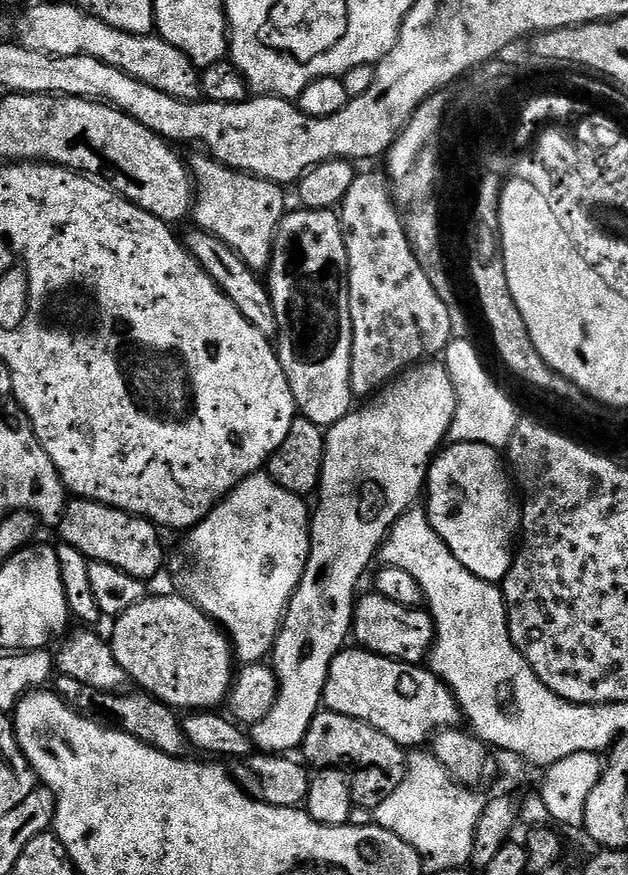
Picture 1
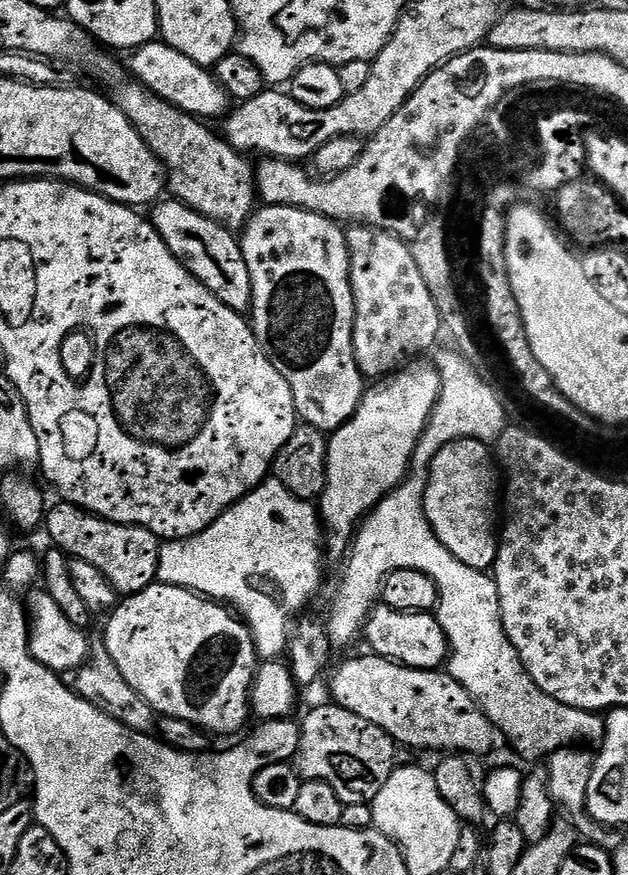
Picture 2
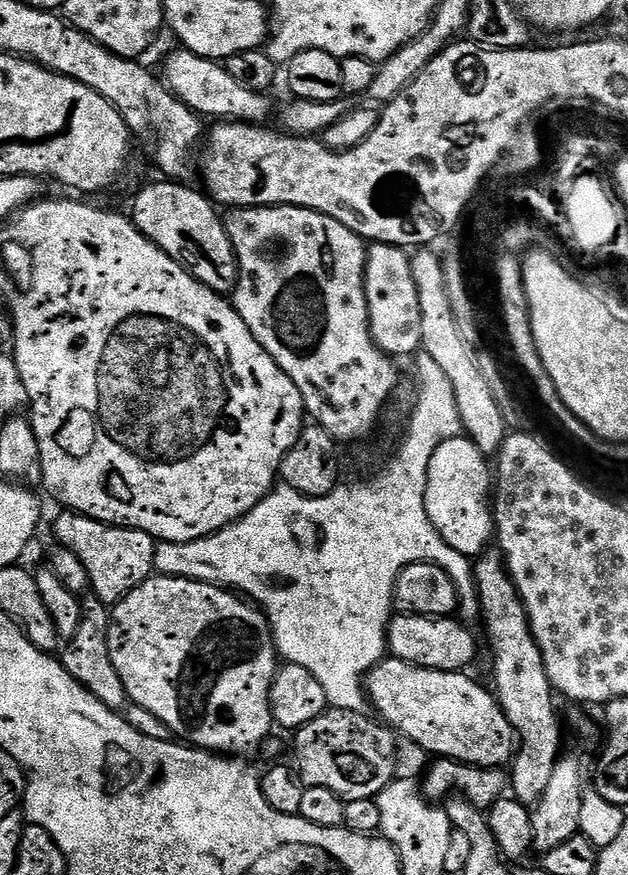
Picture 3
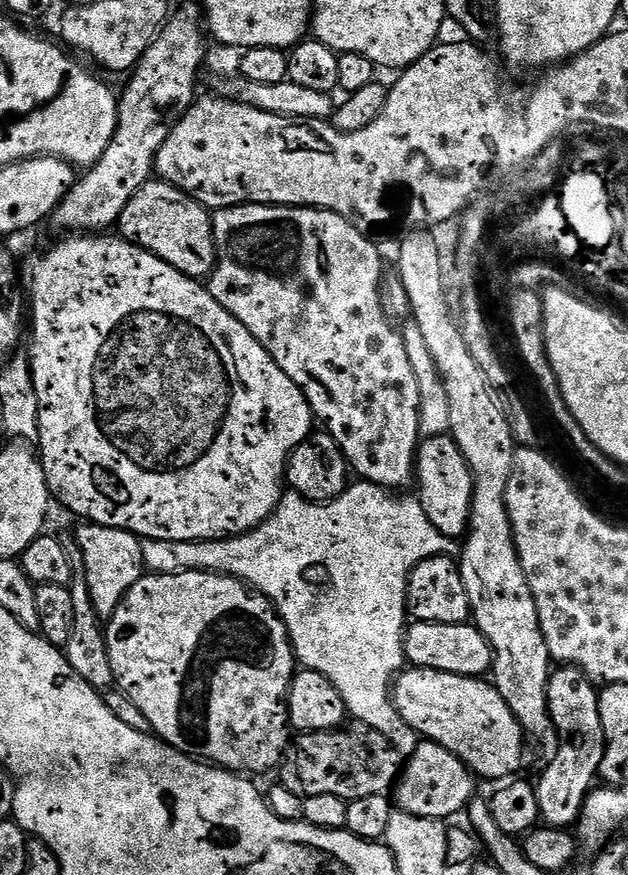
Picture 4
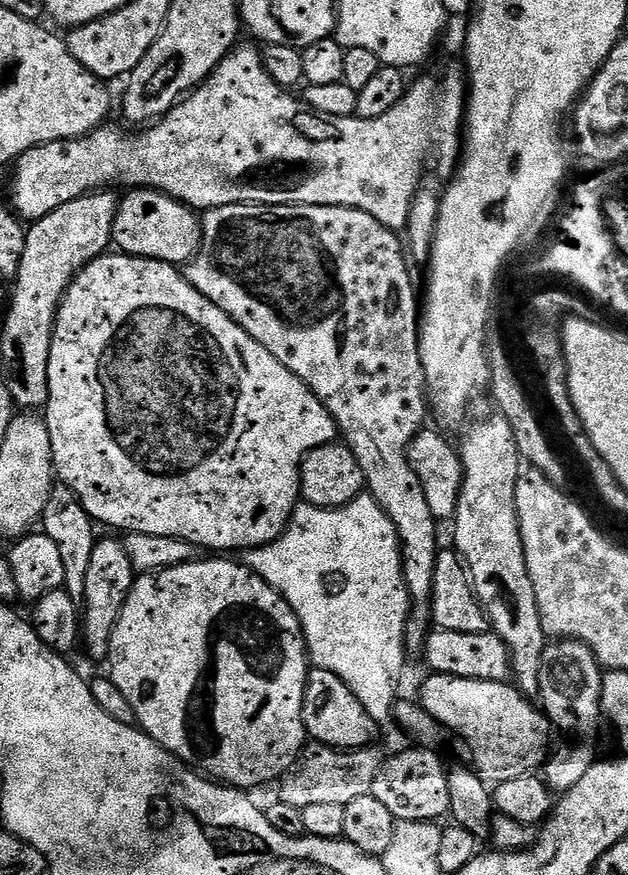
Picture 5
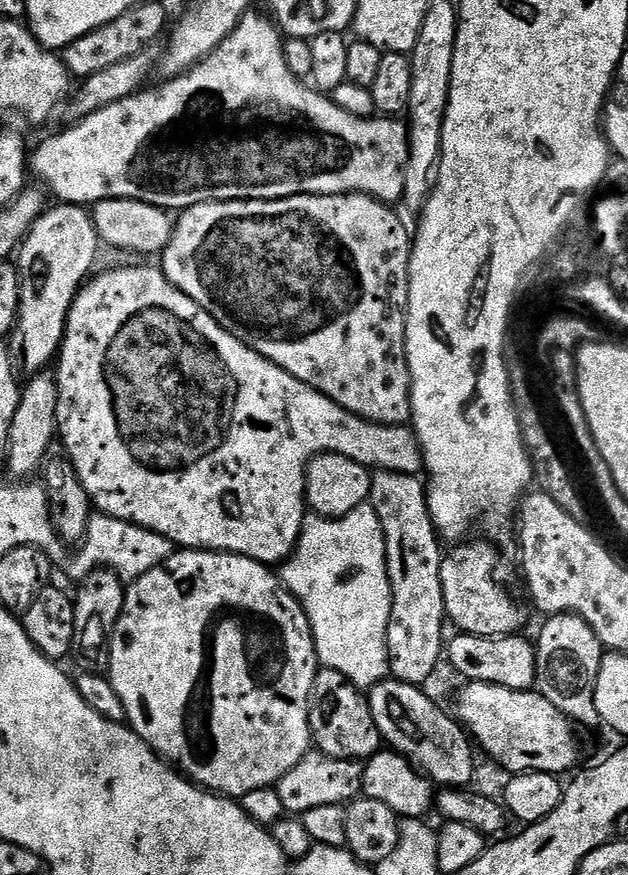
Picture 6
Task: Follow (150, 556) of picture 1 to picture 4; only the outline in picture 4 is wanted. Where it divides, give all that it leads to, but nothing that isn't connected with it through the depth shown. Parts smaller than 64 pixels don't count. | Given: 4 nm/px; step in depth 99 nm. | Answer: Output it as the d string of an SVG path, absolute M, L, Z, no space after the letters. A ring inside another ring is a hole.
M84 522L74 533L76 545L84 552L84 577L90 590L90 598L94 602L94 610L98 610L101 621L111 620L114 610L122 602L122 598L146 574L144 555L142 554L141 537L121 528L111 528L91 522Z

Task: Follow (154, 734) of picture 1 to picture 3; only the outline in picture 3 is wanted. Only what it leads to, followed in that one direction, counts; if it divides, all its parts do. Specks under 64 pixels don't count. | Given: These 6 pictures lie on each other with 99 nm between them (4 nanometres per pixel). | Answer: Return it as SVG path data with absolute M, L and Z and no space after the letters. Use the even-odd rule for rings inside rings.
M88 594L81 599L82 623L78 625L78 634L67 641L63 649L62 663L64 669L86 689L102 706L113 710L124 710L130 701L126 686L122 686L122 678L118 678L118 670L114 670L114 662L110 662L110 642L108 631L112 625L112 614L109 605L103 604L98 597ZM68 648L68 649L66 649Z

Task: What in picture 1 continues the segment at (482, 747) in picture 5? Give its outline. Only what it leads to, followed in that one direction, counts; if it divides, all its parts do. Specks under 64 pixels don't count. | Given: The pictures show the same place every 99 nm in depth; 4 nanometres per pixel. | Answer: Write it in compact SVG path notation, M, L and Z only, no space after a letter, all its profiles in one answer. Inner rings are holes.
M359 646L349 647L334 658L326 678L322 704L329 712L366 721L405 750L423 745L420 744L423 740L424 743L431 741L442 728L454 728L461 723L460 704L455 694L434 673L427 672L420 664L404 664L400 660L391 660L389 656L380 656L377 652L365 652Z

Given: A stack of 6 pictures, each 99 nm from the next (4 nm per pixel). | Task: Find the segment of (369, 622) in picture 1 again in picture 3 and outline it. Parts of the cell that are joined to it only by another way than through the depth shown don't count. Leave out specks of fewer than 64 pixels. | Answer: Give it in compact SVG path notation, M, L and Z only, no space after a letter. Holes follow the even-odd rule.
M411 614L393 615L388 626L387 651L397 660L405 660L415 668L429 668L443 672L458 672L467 669L467 664L476 656L476 640L468 628L463 628L456 618L433 618Z

